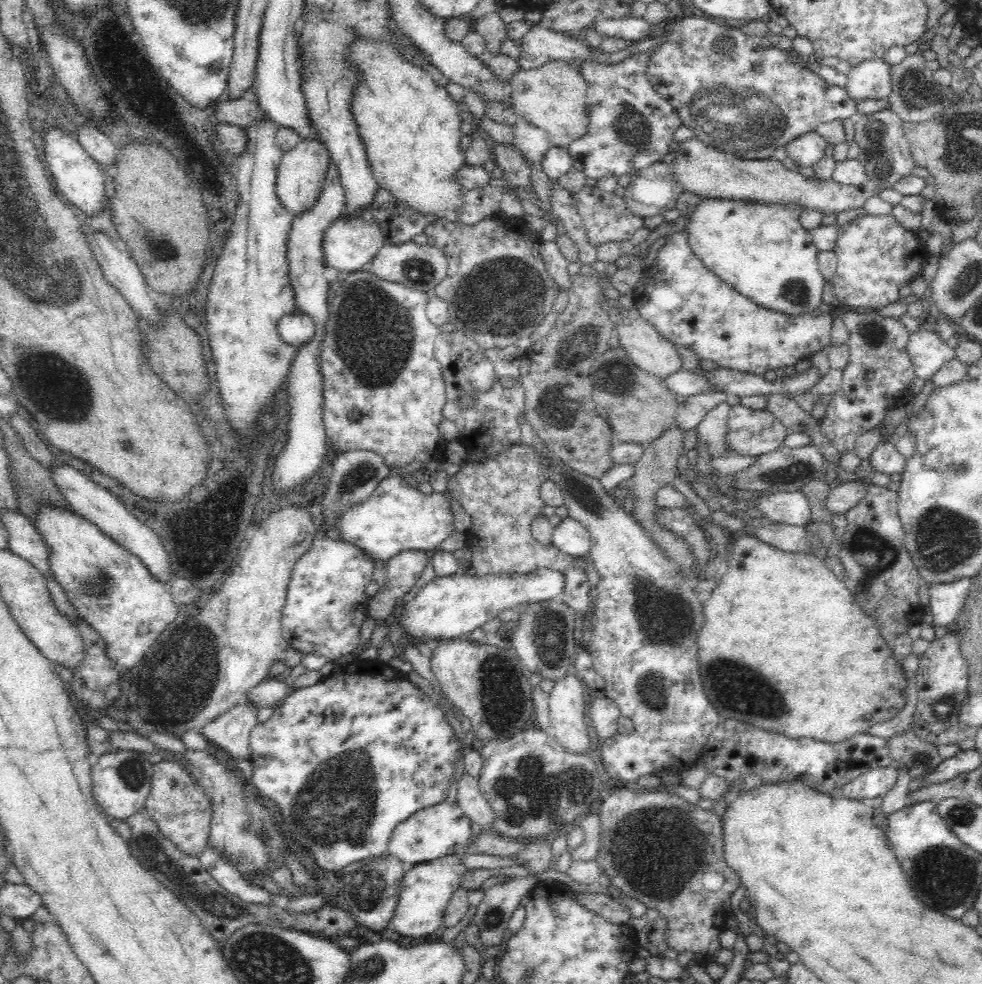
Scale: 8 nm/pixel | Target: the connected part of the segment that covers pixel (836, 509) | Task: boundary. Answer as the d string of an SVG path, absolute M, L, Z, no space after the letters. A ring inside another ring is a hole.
M859 479L834 484L826 499L827 509L834 515L845 515L848 510L865 499L869 486L869 482Z

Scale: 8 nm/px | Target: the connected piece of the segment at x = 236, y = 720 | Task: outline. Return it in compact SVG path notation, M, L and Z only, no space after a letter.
M244 699L224 715L205 724L201 734L206 740L218 744L230 757L249 760L252 754L249 736L258 723L257 712L254 703Z

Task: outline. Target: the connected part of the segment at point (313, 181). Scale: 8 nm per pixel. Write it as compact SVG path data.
M308 136L308 139L301 139L295 148L284 151L277 170L275 191L284 208L298 214L308 210L316 204L322 190L328 167L331 164L331 157L328 147L318 136Z

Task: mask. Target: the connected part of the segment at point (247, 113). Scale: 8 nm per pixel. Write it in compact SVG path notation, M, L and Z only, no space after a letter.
M226 96L214 104L211 114L216 116L220 123L229 123L242 129L250 127L263 116L263 112L259 110L257 103L253 102L253 98L231 100Z

